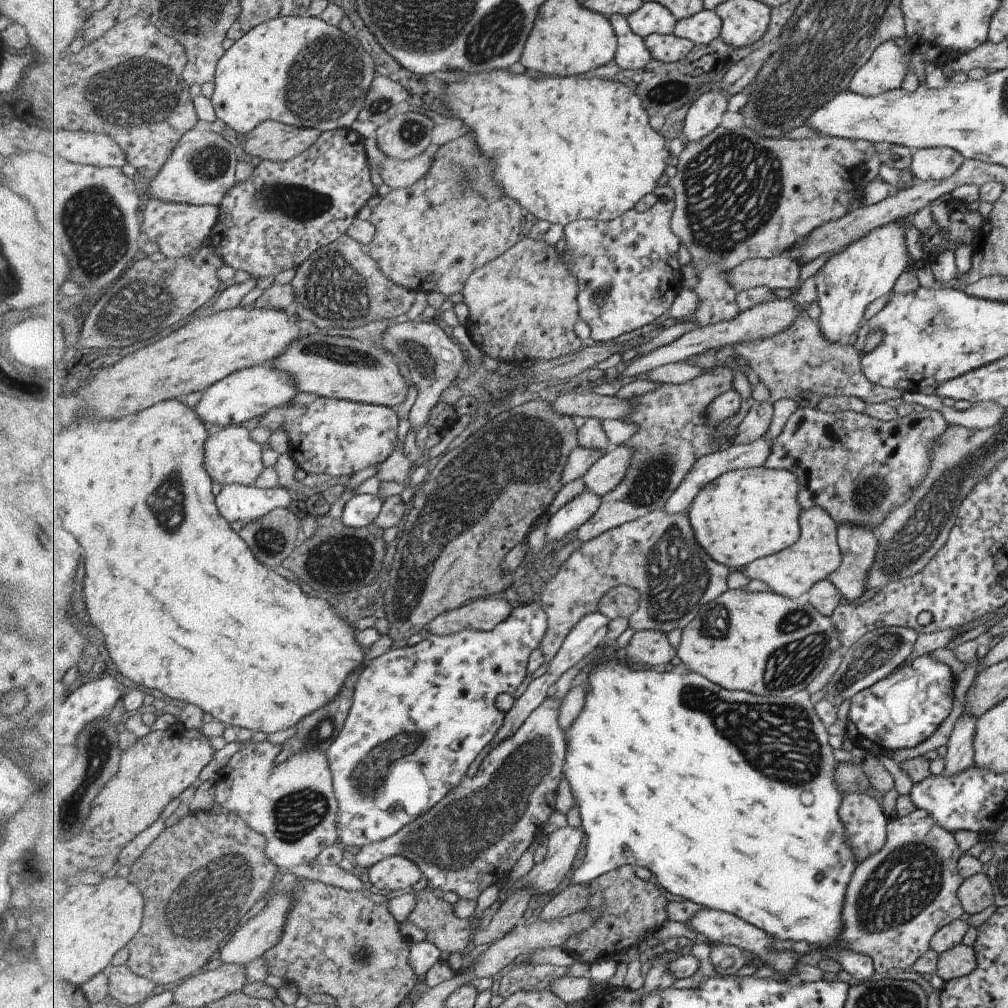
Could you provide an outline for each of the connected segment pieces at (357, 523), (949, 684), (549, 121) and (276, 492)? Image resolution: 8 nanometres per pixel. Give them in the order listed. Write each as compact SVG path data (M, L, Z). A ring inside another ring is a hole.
M369 493L355 495L342 508L342 521L349 527L363 528L375 523L383 508L384 499Z
M927 653L901 664L893 673L850 698L845 738L873 756L920 744L949 715L955 681L949 667Z
M451 70L457 74L461 80L447 82L445 90L445 104L453 112L453 116L461 118L465 126L469 126L479 138L479 148L483 150L485 156L489 156L491 162L495 162L495 184L501 186L507 192L507 196L518 200L530 214L538 220L547 220L553 224L561 224L563 227L571 222L581 219L595 219L600 221L610 221L622 214L635 209L638 202L641 202L648 194L658 191L657 182L663 174L670 173L667 160L671 158L668 152L666 138L657 133L650 124L650 113L642 98L635 90L631 90L626 84L615 82L613 79L577 78L570 76L567 78L557 78L557 76L545 76L535 80L529 74L513 74L509 70L493 70L493 72L477 72L477 74L465 74L463 70Z
M227 484L216 496L216 503L223 518L229 522L253 522L276 508L287 509L294 502L287 488L257 488L255 485Z

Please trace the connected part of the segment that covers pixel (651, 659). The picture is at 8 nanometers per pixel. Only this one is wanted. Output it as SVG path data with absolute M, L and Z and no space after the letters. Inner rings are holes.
M660 630L636 631L626 648L626 661L635 667L664 668L678 656L678 649L667 640L667 634Z

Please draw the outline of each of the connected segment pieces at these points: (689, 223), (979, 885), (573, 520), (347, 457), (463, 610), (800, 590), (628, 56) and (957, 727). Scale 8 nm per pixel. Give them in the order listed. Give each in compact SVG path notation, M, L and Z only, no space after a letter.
M746 125L733 130L718 126L709 136L703 138L701 142L687 141L684 149L678 155L678 165L669 178L668 186L670 191L676 194L672 229L675 231L675 234L679 235L679 238L682 239L682 243L690 253L690 258L697 264L699 274L701 274L701 276L699 276L699 284L694 288L695 292L699 294L701 304L699 304L699 312L695 312L693 316L689 316L689 318L685 318L685 320L680 320L679 322L683 324L697 322L698 328L699 326L705 328L705 326L711 324L719 324L719 322L737 318L741 313L741 308L739 308L739 304L737 304L737 292L727 284L727 272L731 272L735 266L739 266L739 263L749 259L770 259L781 256L792 248L798 238L809 235L811 230L818 228L823 223L839 220L843 218L843 216L847 216L847 214L851 212L848 206L849 202L853 199L855 204L858 204L858 197L861 192L859 184L865 175L866 162L863 151L860 143L837 137L818 136L817 138L805 138L805 140L789 140L789 138L773 140L773 138L763 138L763 136L759 136L755 130L751 130L751 128Z
M981 872L962 879L956 895L962 911L969 915L977 914L987 906L994 904L990 880L985 873Z
M585 490L581 496L569 501L557 514L548 518L546 541L561 542L577 532L599 510L602 502L603 496L597 496L591 490Z
M318 397L311 404L305 406L290 402L287 405L273 408L258 422L261 428L273 432L283 428L289 436L289 455L296 465L306 474L329 474L343 476L355 474L368 466L383 464L397 448L397 432L399 432L399 416L390 406L363 404L345 399Z
M485 597L441 614L426 629L430 635L452 635L464 630L491 631L511 616L514 607L504 598Z
M813 506L811 510L802 510L801 538L793 546L755 560L744 571L749 578L759 579L773 590L792 599L806 599L811 586L819 580L826 579L841 564L842 551L838 546L837 524L821 506Z
M613 14L609 17L618 33L618 52L615 60L621 69L639 71L650 64L652 56L647 48L646 39L631 30L630 22L622 14Z
M963 712L956 718L945 748L941 776L953 776L957 772L963 772L973 763L975 721L975 718L967 712Z

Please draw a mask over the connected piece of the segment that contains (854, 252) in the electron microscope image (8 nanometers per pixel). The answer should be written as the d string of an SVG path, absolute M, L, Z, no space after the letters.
M901 216L893 222L869 230L865 236L827 258L813 274L820 310L816 323L827 342L845 341L848 336L856 333L864 322L863 314L867 306L875 298L892 292L897 276L908 265L903 225L911 225L910 218Z

